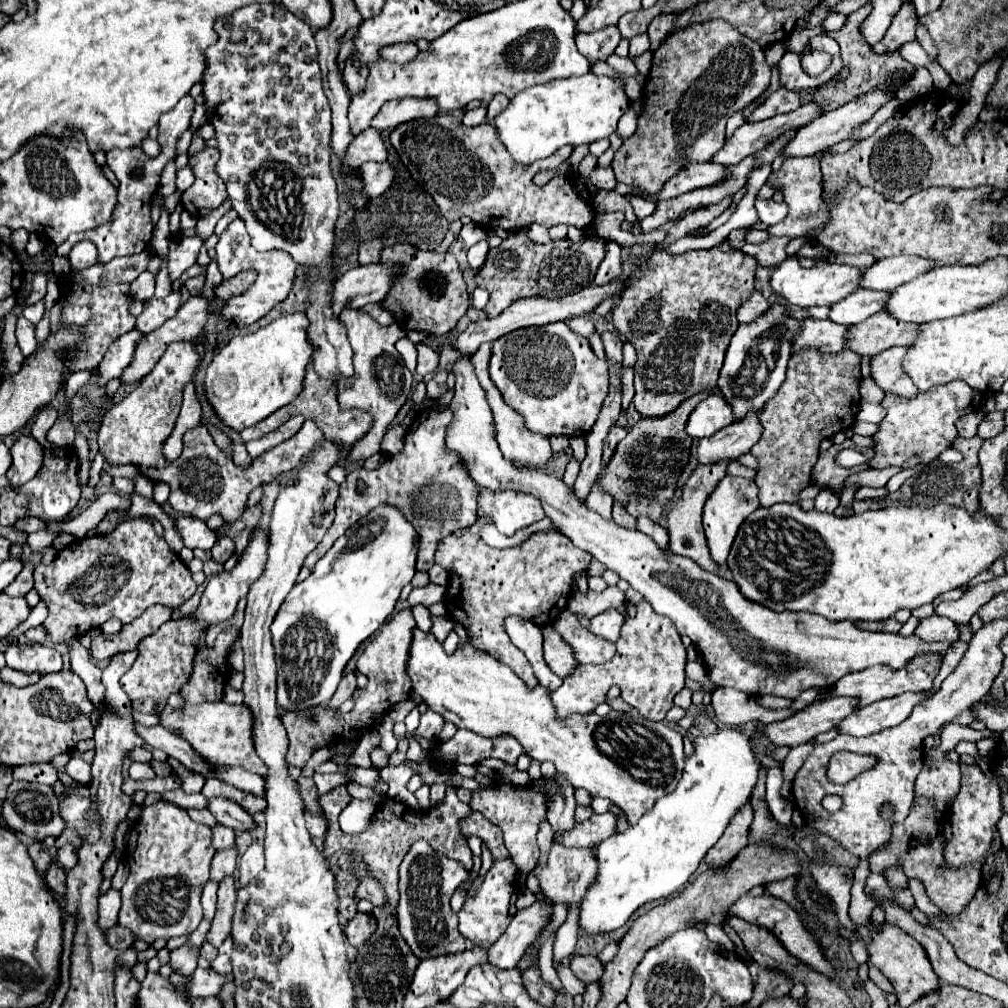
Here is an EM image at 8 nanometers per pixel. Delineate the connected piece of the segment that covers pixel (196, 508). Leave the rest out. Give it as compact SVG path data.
M193 342L169 344L165 354L149 372L149 376L145 376L127 398L123 398L105 414L99 430L99 450L105 454L105 460L115 466L135 464L139 472L147 476L151 482L167 482L171 488L169 504L175 512L199 520L207 520L209 516L219 512L227 522L235 522L245 512L245 500L249 492L261 484L271 482L281 472L295 470L301 464L301 460L313 450L313 444L321 440L323 432L307 420L303 428L297 432L297 436L253 458L251 466L243 470L237 468L231 456L227 456L213 442L205 426L197 426L183 434L181 456L173 462L165 460L161 454L161 444L171 436L175 428L175 420L181 408L183 386L191 380L197 360L199 354L195 352Z

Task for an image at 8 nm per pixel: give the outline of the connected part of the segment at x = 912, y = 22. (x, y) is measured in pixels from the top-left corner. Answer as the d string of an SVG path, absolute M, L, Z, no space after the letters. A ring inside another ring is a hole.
M905 2L901 6L901 10L897 12L897 16L893 18L885 38L881 42L877 42L875 46L871 46L875 52L893 52L897 48L901 48L907 42L915 40L915 30L917 30L917 12L913 2Z

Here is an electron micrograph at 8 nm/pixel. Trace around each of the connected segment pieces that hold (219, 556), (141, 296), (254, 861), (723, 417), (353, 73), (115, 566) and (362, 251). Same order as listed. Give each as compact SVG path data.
M225 536L225 538L219 538L219 540L215 542L215 546L211 548L211 556L213 556L215 562L225 564L225 562L229 560L229 556L233 554L233 550L235 550L233 540L229 540L229 538Z
M143 272L131 282L131 296L139 302L147 302L153 298L155 292L155 278L149 272Z
M253 842L239 860L239 884L245 886L249 880L253 880L253 876L257 876L263 870L263 866L265 866L263 846Z
M711 394L705 400L701 400L689 414L685 432L693 440L699 440L705 436L713 436L731 422L733 422L733 412L729 412L729 404L721 400L721 394Z
M353 54L347 58L347 62L345 62L345 70L343 70L343 80L345 80L345 84L347 84L347 88L349 88L349 92L353 94L353 92L361 92L361 88L365 86L365 76L367 76L369 72L367 72L367 68L365 66L361 66L361 68L357 68L357 66L353 66Z
M137 518L121 522L109 534L75 540L59 550L51 564L37 564L35 590L49 610L43 622L47 642L61 644L81 638L87 630L99 628L113 616L129 624L153 604L165 604L175 610L195 594L197 584L183 560L155 534L153 524Z
M373 238L369 242L363 242L359 248L359 264L377 264L381 260L385 238Z

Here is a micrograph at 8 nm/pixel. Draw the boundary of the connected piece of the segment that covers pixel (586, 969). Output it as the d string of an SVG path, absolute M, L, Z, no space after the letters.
M577 956L577 958L571 958L571 970L585 984L599 982L601 976L603 976L603 964L595 956Z

